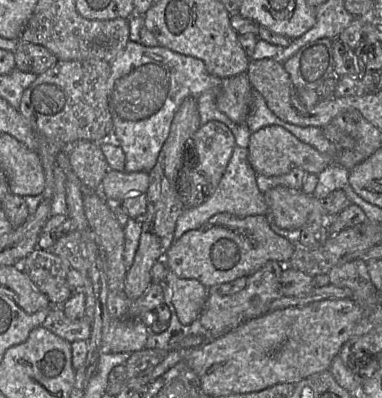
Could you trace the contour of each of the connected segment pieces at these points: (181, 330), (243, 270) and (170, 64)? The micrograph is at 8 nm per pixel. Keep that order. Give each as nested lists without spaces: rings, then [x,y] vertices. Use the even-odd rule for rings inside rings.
[[[162,282],[162,284],[164,287],[164,303],[170,308],[171,317],[165,331],[161,333],[149,333],[145,348],[172,349],[186,336],[195,334],[203,335],[208,340],[208,332],[198,319],[190,324],[183,324],[179,320],[172,303],[171,290],[165,282]]]
[[[229,213],[212,216],[201,227],[185,232],[175,240],[167,250],[164,261],[179,278],[196,279],[206,288],[217,284],[231,282],[237,278],[248,277],[268,261],[274,260],[286,264],[293,255],[297,244],[276,234],[269,225],[266,215],[237,217]]]
[[[129,41],[110,64],[107,100],[113,121],[113,138],[101,142],[101,150],[110,169],[149,173],[184,99],[193,97],[197,100],[209,90],[219,90],[223,79],[211,75],[198,58],[163,46],[147,47],[133,41]]]

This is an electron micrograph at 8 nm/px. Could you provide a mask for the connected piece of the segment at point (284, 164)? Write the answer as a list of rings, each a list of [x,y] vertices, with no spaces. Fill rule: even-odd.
[[[271,125],[251,133],[248,144],[248,161],[256,174],[278,176],[295,168],[306,173],[318,175],[332,164],[339,164],[348,170],[365,160],[361,154],[352,150],[338,150],[336,155],[323,154],[312,146],[303,143],[292,133],[281,126]]]

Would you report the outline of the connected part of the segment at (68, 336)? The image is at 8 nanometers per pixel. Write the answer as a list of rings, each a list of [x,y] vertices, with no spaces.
[[[59,306],[50,310],[42,325],[70,343],[88,340],[91,335],[91,323],[86,315],[81,319],[70,319]]]

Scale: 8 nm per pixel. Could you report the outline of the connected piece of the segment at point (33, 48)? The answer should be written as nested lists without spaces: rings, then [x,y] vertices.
[[[19,42],[14,55],[17,69],[36,76],[58,62],[57,57],[45,47],[26,42]]]

